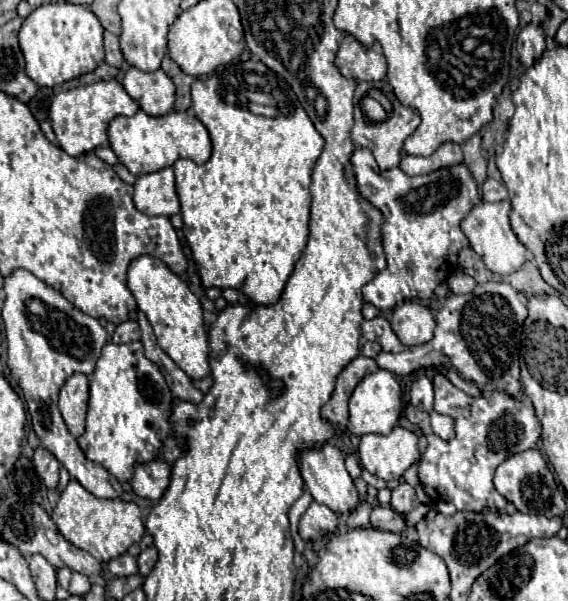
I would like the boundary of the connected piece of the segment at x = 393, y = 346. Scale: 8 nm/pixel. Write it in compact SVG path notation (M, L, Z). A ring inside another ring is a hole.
M376 316L372 320L364 320L362 322L362 336L366 340L378 342L384 352L400 352L400 350L406 348L406 346L402 346L398 336L390 328L390 322L384 316Z

